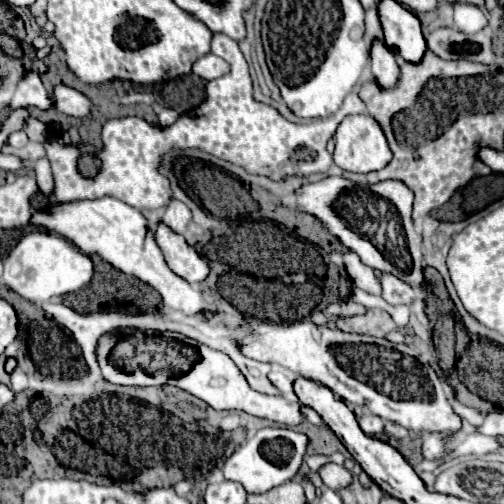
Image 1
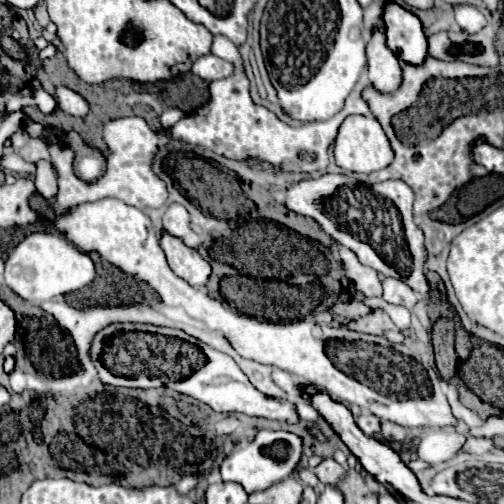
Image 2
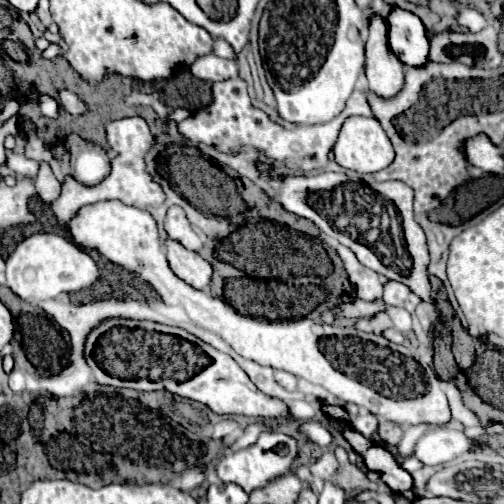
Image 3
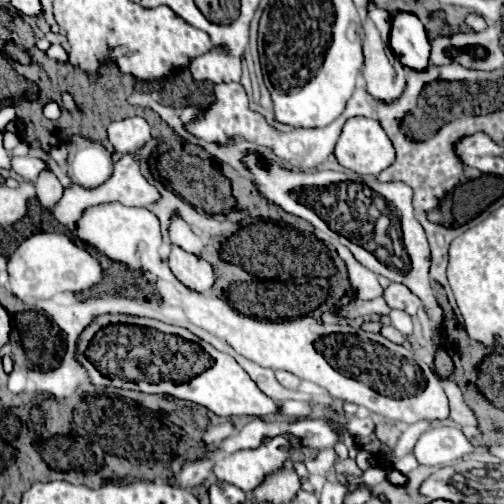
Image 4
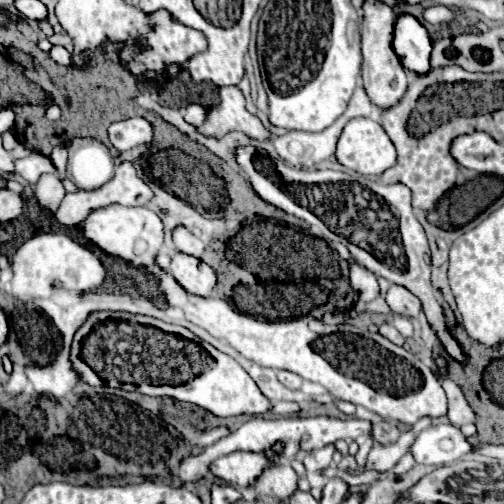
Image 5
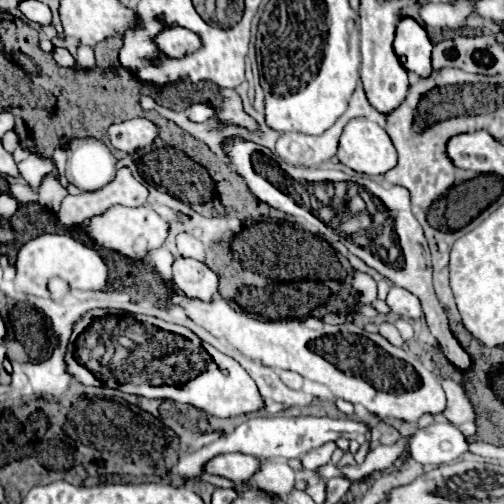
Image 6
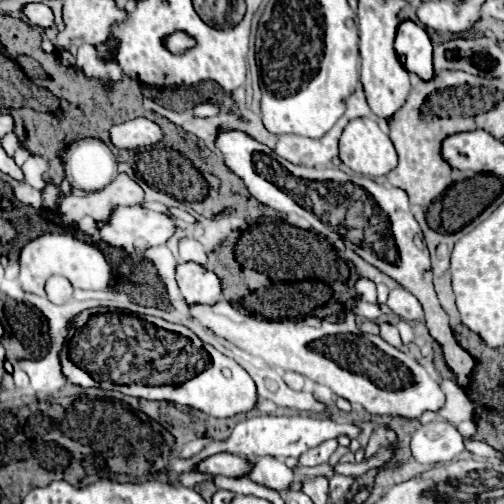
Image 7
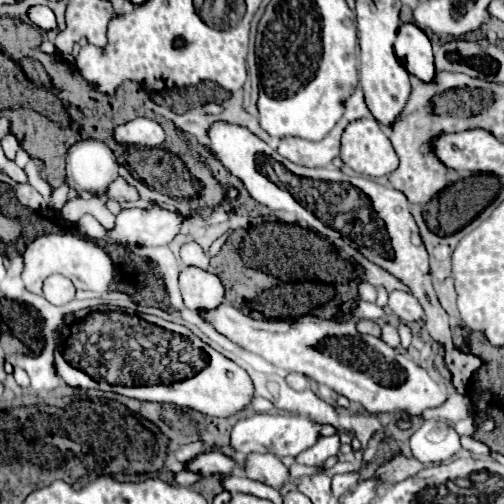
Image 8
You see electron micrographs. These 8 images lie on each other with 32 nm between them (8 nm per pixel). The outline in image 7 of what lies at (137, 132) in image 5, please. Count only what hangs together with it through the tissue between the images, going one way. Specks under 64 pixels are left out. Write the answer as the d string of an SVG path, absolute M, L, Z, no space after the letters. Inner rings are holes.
M134 118L110 128L110 140L116 148L128 151L149 148L158 143L163 137L160 127L146 118ZM122 132L122 134L120 134ZM148 137L148 138L147 138ZM154 137L153 142L149 138Z

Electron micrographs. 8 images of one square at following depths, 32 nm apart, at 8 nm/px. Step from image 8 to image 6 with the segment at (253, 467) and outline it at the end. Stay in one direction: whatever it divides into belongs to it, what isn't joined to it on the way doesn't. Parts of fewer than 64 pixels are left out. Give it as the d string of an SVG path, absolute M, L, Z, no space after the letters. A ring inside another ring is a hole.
M262 460L260 472L256 472L256 476L252 476L250 484L258 492L264 492L266 496L284 498L286 494L290 494L294 490L294 482L296 482L296 472L288 464Z

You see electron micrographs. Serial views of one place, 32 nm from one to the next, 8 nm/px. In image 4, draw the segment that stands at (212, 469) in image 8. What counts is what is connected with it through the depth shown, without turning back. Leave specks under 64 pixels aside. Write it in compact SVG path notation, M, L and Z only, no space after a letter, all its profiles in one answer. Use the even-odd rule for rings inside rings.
M288 436L264 438L258 448L238 450L218 460L214 474L218 480L236 484L244 492L250 492L260 486L266 476L284 468L284 464L290 460L290 450L292 442Z

